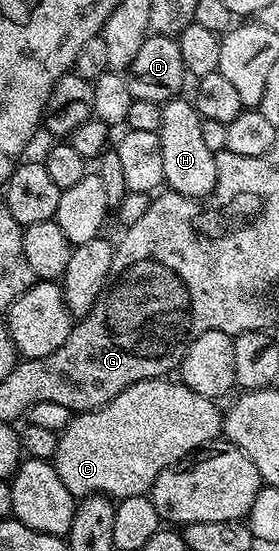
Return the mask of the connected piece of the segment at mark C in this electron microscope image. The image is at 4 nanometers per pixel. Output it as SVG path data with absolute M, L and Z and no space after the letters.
M168 377L163 378L148 378L142 382L131 384L131 388L127 388L123 392L119 392L119 396L115 396L115 400L111 400L105 406L99 407L97 410L87 410L77 412L72 415L72 418L59 434L57 440L57 451L51 459L55 472L59 472L59 480L63 480L67 492L71 492L74 498L80 500L86 498L89 494L103 494L106 498L120 500L127 496L139 496L140 494L149 494L153 489L155 480L159 476L159 472L163 472L163 468L171 468L179 460L183 460L195 450L200 450L202 446L210 445L218 441L219 435L223 430L223 414L219 409L218 403L207 396L199 396L199 392L191 392L191 388L187 388L184 382L174 380L169 382Z

